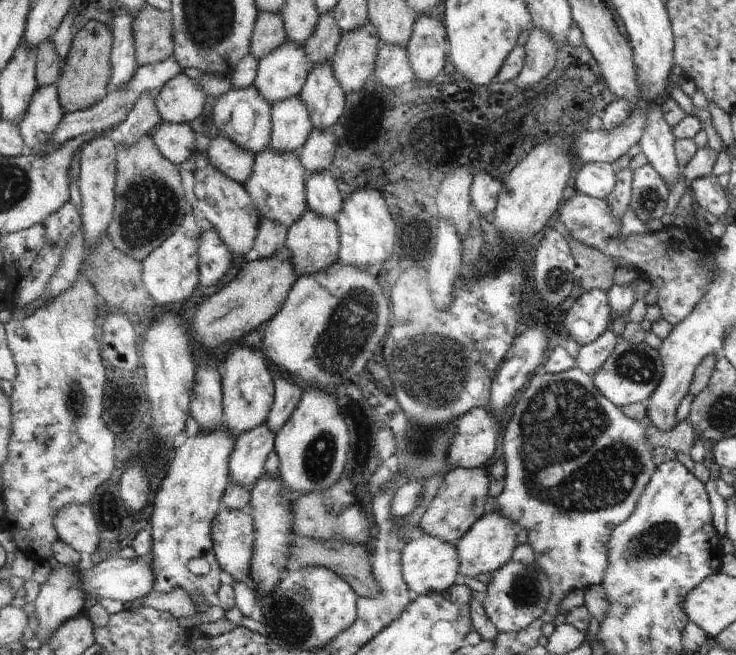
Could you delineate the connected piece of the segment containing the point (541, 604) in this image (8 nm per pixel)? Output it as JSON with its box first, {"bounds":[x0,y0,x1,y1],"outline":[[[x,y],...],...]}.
{"bounds":[483,559,553,633],"outline":[[[536,559],[529,564],[511,560],[503,569],[496,571],[493,577],[494,583],[488,586],[489,590],[483,596],[483,606],[500,632],[521,633],[529,630],[535,620],[546,614],[553,596],[551,578]]]}

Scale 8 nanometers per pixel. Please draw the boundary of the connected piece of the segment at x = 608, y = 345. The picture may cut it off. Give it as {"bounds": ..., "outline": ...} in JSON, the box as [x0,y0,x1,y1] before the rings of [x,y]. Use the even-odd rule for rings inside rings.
{"bounds":[577,328,622,375],"outline":[[[609,328],[595,342],[583,345],[577,358],[578,367],[587,374],[594,375],[613,354],[615,347],[621,342],[622,336],[614,334]]]}

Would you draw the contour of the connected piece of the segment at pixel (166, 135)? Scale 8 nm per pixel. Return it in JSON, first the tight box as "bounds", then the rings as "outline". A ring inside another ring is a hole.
{"bounds":[152,122,196,166],"outline":[[[164,122],[152,137],[158,150],[177,166],[187,166],[191,162],[189,146],[196,139],[188,124]]]}

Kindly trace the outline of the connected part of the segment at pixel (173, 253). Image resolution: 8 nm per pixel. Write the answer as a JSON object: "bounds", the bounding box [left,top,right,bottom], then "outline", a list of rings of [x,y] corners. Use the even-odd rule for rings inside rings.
{"bounds":[143,213,203,306],"outline":[[[190,213],[179,226],[179,229],[167,241],[163,242],[145,261],[143,283],[147,291],[160,306],[173,306],[193,296],[200,283],[199,246],[203,230],[197,226],[195,216]]]}

